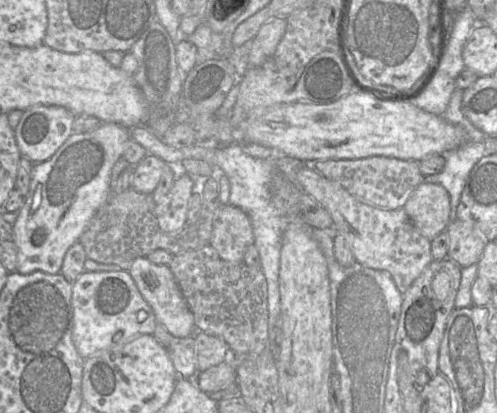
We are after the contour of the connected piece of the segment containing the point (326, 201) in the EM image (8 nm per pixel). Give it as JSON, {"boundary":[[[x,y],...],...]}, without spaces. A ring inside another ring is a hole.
{"boundary":[[[304,164],[298,170],[296,184],[330,213],[334,230],[344,236],[355,261],[387,272],[401,294],[433,261],[431,241],[418,232],[403,208],[391,210],[363,203],[339,183],[318,173],[311,164]]]}

